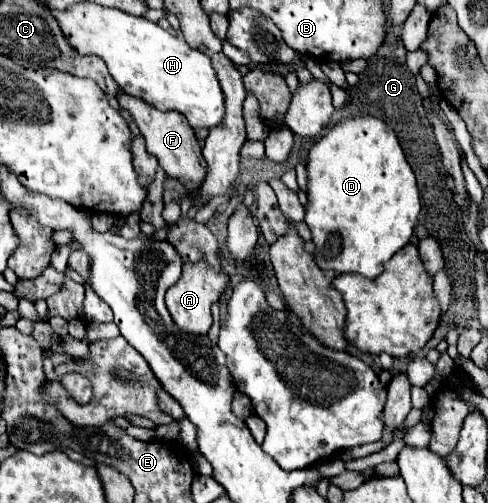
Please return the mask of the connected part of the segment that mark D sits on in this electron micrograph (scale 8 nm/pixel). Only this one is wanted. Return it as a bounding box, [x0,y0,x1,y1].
[304,114,422,278]

